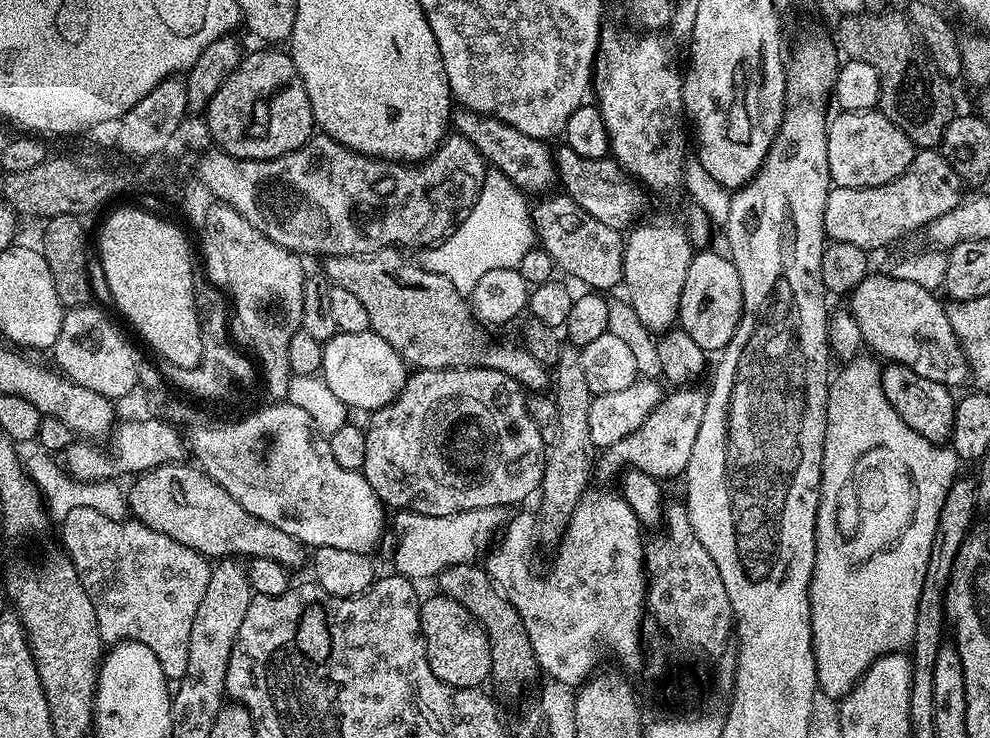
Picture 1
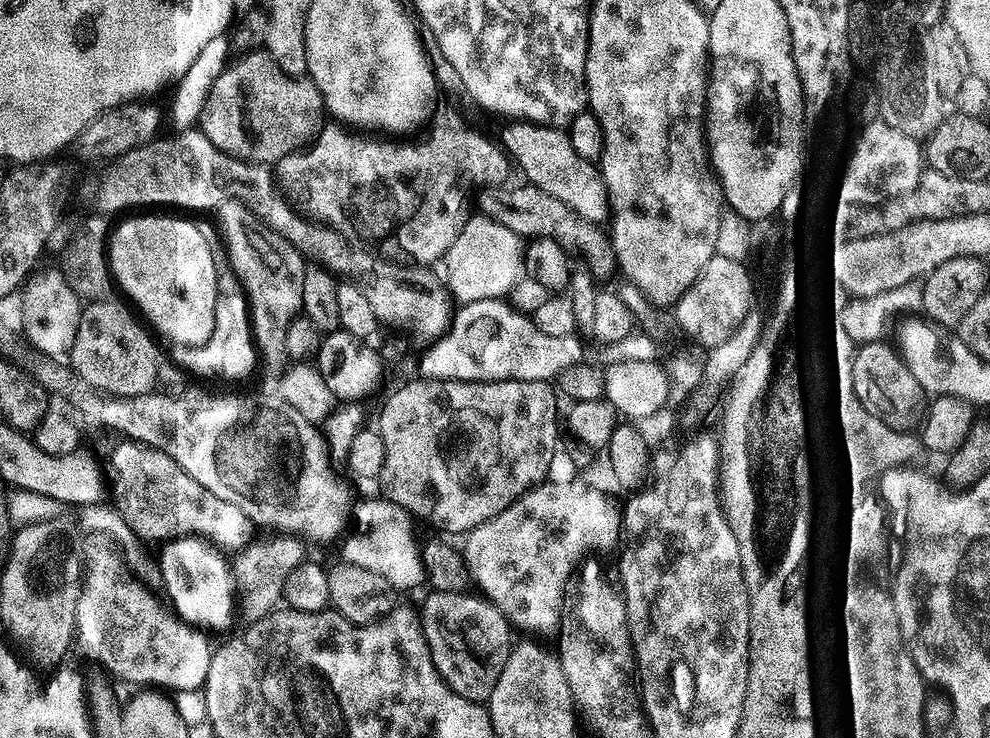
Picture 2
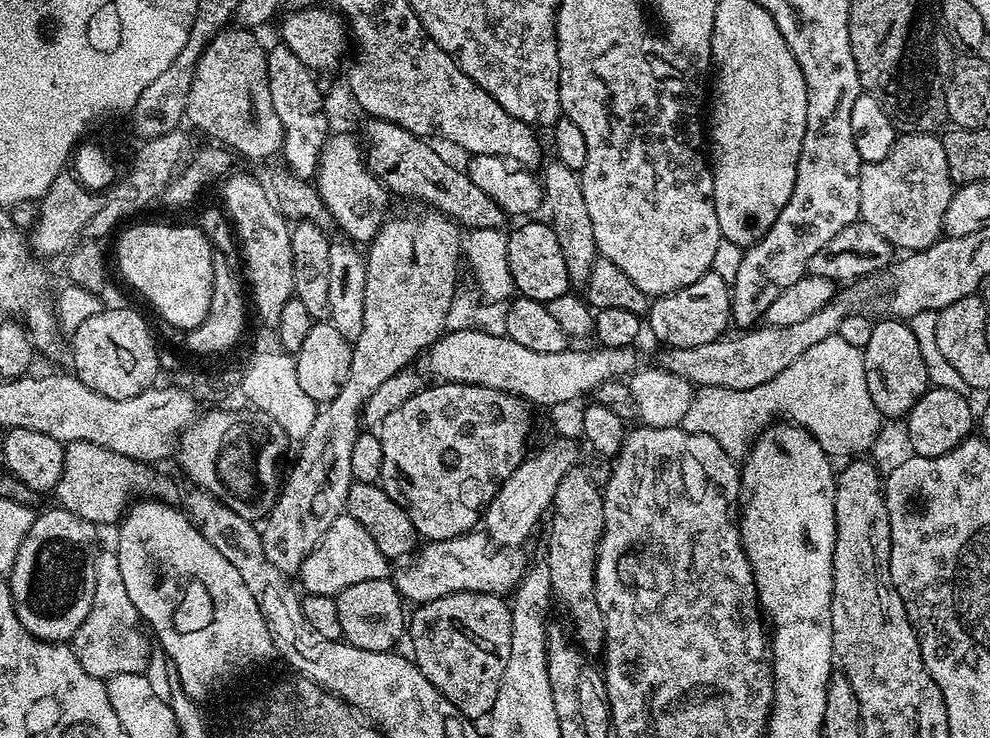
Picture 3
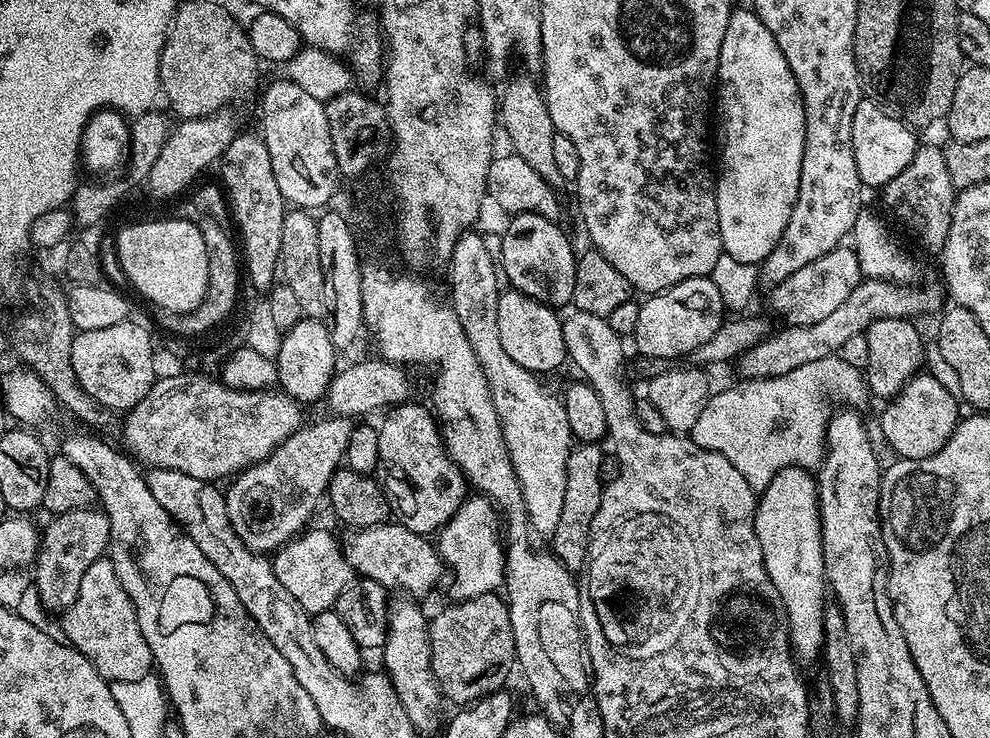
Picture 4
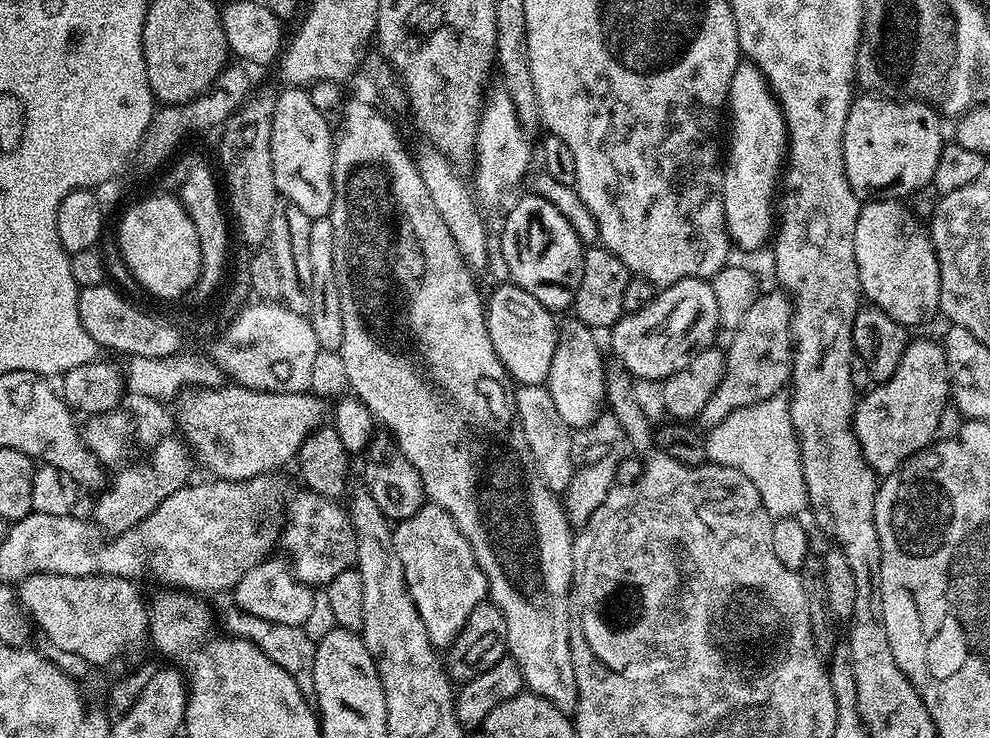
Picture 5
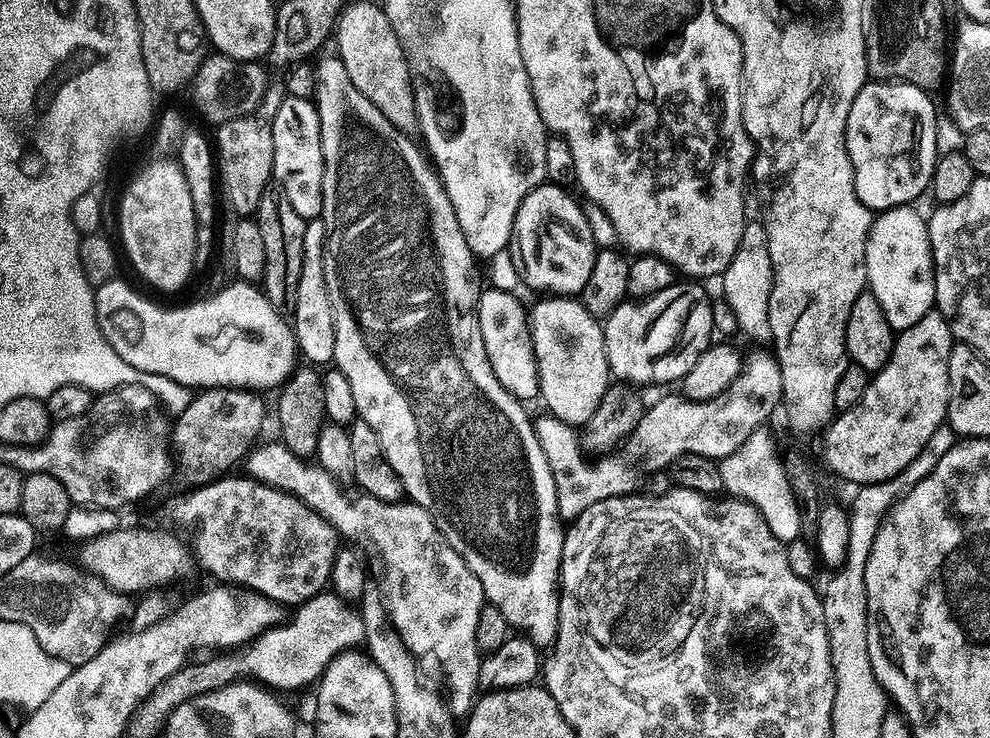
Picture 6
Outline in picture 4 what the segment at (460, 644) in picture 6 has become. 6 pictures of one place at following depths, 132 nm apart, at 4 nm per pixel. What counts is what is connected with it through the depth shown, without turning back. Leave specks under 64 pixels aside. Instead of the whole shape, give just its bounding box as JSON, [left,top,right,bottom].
[438,494,504,601]

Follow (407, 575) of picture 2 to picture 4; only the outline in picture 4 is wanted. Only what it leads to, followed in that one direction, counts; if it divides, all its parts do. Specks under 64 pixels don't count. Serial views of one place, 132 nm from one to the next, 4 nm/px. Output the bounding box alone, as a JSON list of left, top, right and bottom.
[272,527,354,614]

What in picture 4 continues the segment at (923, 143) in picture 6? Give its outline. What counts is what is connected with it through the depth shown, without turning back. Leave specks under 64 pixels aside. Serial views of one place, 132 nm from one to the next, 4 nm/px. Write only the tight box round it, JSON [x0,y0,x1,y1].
[852,98,918,189]

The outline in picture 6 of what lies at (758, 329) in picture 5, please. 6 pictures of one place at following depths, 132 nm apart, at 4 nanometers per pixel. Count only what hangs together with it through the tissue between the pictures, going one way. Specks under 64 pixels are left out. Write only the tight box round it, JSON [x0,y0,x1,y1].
[536,351,782,522]

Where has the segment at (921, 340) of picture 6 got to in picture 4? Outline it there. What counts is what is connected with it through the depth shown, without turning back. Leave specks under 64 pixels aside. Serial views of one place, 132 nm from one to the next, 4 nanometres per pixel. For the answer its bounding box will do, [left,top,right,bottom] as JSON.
[880,374,962,460]

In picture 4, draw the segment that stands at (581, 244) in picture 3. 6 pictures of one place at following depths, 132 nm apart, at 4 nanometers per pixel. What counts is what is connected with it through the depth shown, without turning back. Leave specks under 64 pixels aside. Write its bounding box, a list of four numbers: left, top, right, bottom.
[498,76,566,190]

